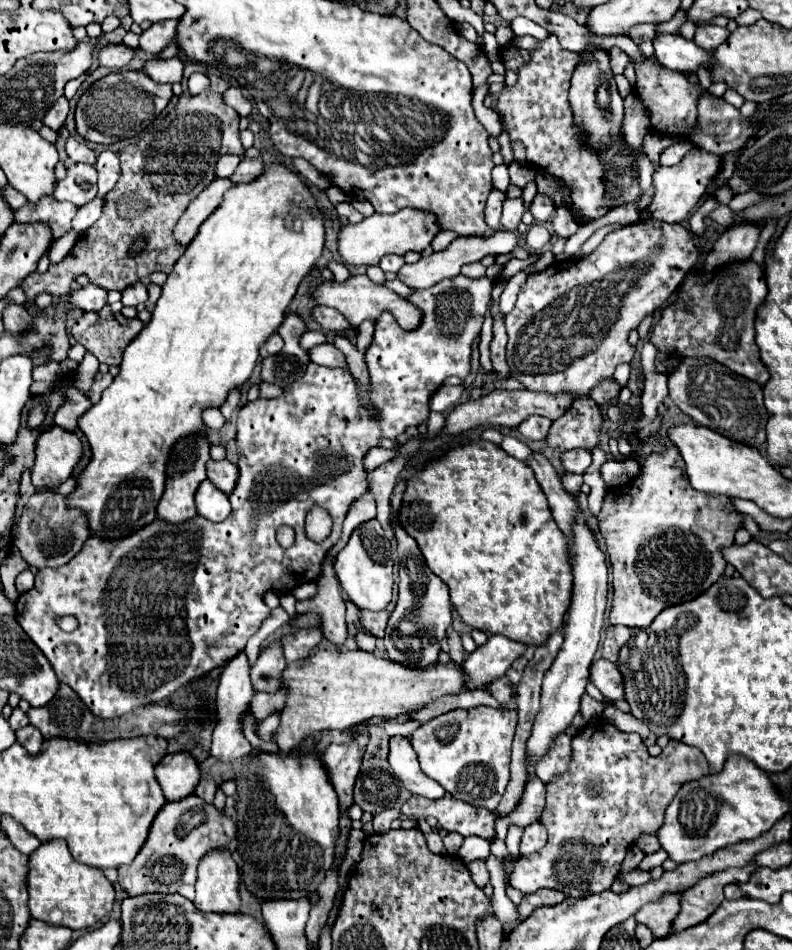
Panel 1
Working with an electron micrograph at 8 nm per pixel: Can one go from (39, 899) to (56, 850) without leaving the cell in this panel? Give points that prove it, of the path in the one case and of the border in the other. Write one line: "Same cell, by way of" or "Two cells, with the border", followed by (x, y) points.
Same cell, by way of (48, 883), (42, 865)

